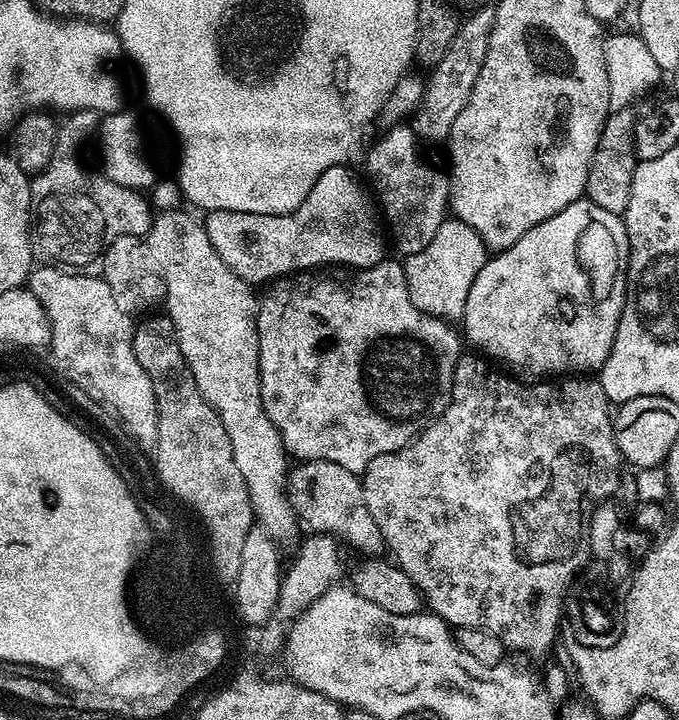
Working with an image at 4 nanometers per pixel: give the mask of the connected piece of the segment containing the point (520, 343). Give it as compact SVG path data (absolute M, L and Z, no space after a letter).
M586 198L578 199L570 206L566 206L566 210L554 214L554 218L546 218L546 222L538 222L538 226L534 226L534 230L526 230L526 234L522 234L522 238L518 238L518 242L514 242L514 246L495 253L484 263L482 270L478 270L478 278L474 278L474 286L470 286L470 294L466 294L466 310L462 317L463 335L466 337L467 343L469 340L477 348L473 348L477 353L483 354L493 361L501 360L502 363L509 364L513 368L509 368L513 373L524 378L560 378L565 374L599 373L600 367L604 365L614 346L614 334L618 330L618 322L624 309L627 259L628 235L623 219L615 212L602 210L602 206L594 206L594 202L590 202Z

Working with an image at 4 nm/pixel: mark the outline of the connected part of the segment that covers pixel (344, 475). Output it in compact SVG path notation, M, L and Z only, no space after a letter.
M321 460L297 463L289 471L286 491L297 521L303 527L305 524L309 533L334 536L368 558L381 557L387 551L382 532L366 504L363 481L357 473L346 470L346 466Z

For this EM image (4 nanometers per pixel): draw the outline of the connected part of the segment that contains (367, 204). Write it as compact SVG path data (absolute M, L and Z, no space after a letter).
M343 164L330 166L330 170L326 170L318 178L318 182L314 182L302 206L298 206L298 210L286 213L285 216L250 214L234 210L207 213L202 223L210 246L218 250L218 258L226 262L229 270L253 286L264 286L297 272L320 270L325 266L343 266L355 270L380 264L386 256L386 242L384 238L382 240L378 230L380 216L367 187L362 180L356 180L350 169L351 167Z

